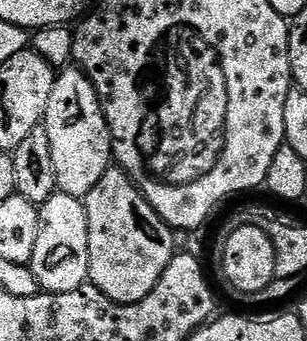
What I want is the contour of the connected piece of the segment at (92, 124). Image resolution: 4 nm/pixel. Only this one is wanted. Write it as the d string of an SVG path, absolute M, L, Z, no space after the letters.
M66 68L55 77L52 96L48 99L48 108L44 125L48 132L48 144L52 144L52 165L56 167L56 184L61 193L73 198L85 199L96 184L112 166L112 147L110 144L110 129L106 123L106 114L102 111L102 102L98 98L96 88L89 78L78 68Z

